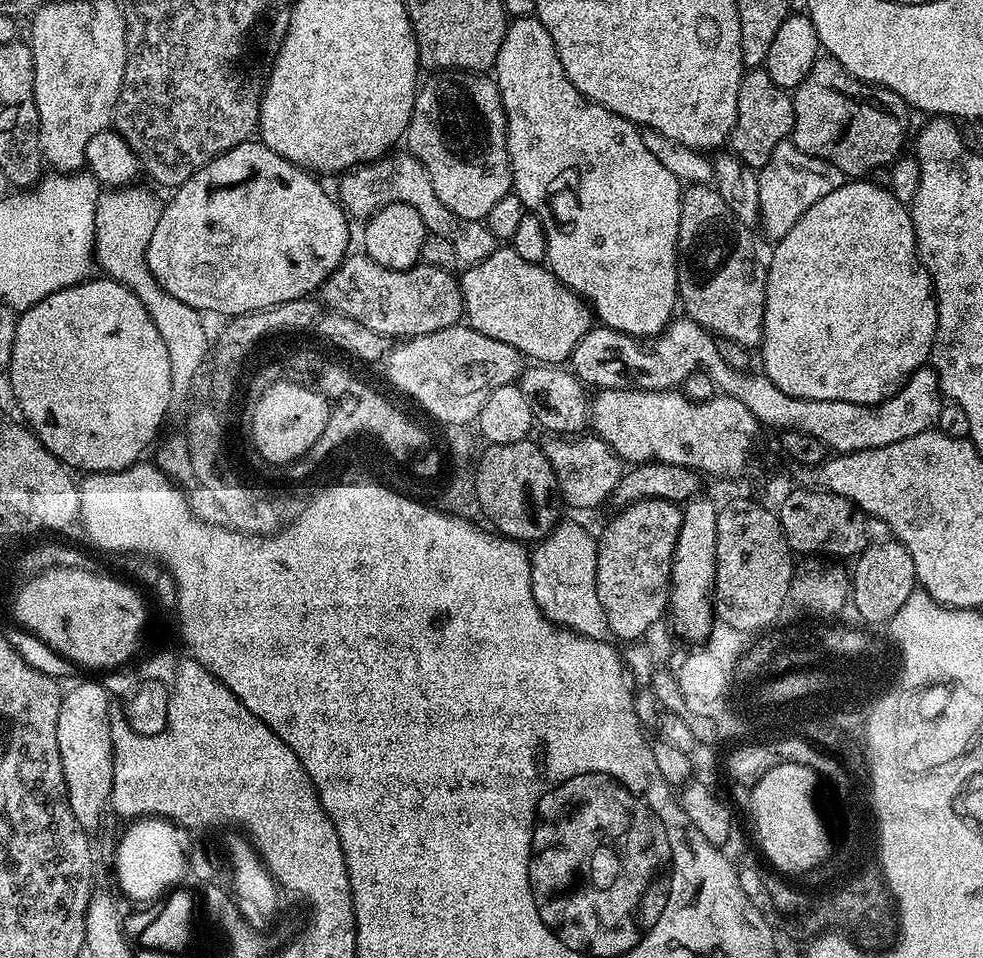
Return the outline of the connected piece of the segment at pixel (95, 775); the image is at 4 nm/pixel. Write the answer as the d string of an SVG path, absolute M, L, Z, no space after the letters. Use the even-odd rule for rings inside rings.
M76 684L63 693L58 714L58 750L66 778L70 810L86 830L93 830L104 816L112 798L112 735L108 710L110 692L100 684Z

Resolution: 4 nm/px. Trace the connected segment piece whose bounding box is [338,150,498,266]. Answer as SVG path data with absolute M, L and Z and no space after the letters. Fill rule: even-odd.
M396 150L391 154L381 156L378 160L359 165L343 173L339 180L338 199L341 205L346 202L378 202L378 200L382 200L384 190L386 190L386 196L390 192L394 198L398 194L408 194L408 188L404 188L406 182L416 184L418 186L418 202L414 205L414 210L418 210L418 214L422 214L422 222L431 235L446 238L446 242L450 242L450 246L454 246L454 254L461 265L477 264L490 258L490 254L494 254L494 250L498 246L498 241L494 238L494 234L490 234L484 220L458 218L458 214L446 210L446 206L442 206L442 202L438 202L438 194L434 194L434 182L430 182L430 174L424 169L422 162L415 160L411 152L407 150ZM412 166L414 166L414 176L406 172L406 170L412 170Z

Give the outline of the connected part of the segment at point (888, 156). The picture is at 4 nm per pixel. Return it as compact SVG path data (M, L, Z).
M827 54L816 59L810 74L792 92L792 105L794 126L790 142L798 150L838 166L845 177L867 177L875 168L889 167L905 151L908 103L894 90L866 84L852 76Z

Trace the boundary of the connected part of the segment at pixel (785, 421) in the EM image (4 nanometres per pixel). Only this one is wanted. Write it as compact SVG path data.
M673 318L658 335L643 338L613 328L593 326L578 346L574 346L570 368L582 385L593 384L596 390L641 388L659 392L679 389L683 380L690 379L701 368L705 378L716 387L713 389L725 396L738 398L738 402L742 402L742 406L746 406L746 410L750 410L763 427L765 424L775 430L805 432L818 438L825 449L836 454L890 446L894 442L902 442L902 438L914 438L914 434L935 429L939 412L946 403L938 374L931 366L919 368L894 395L880 404L794 398L790 394L782 394L782 390L778 390L768 376L747 376L734 365L727 364L723 354L712 343L712 333L687 318Z

